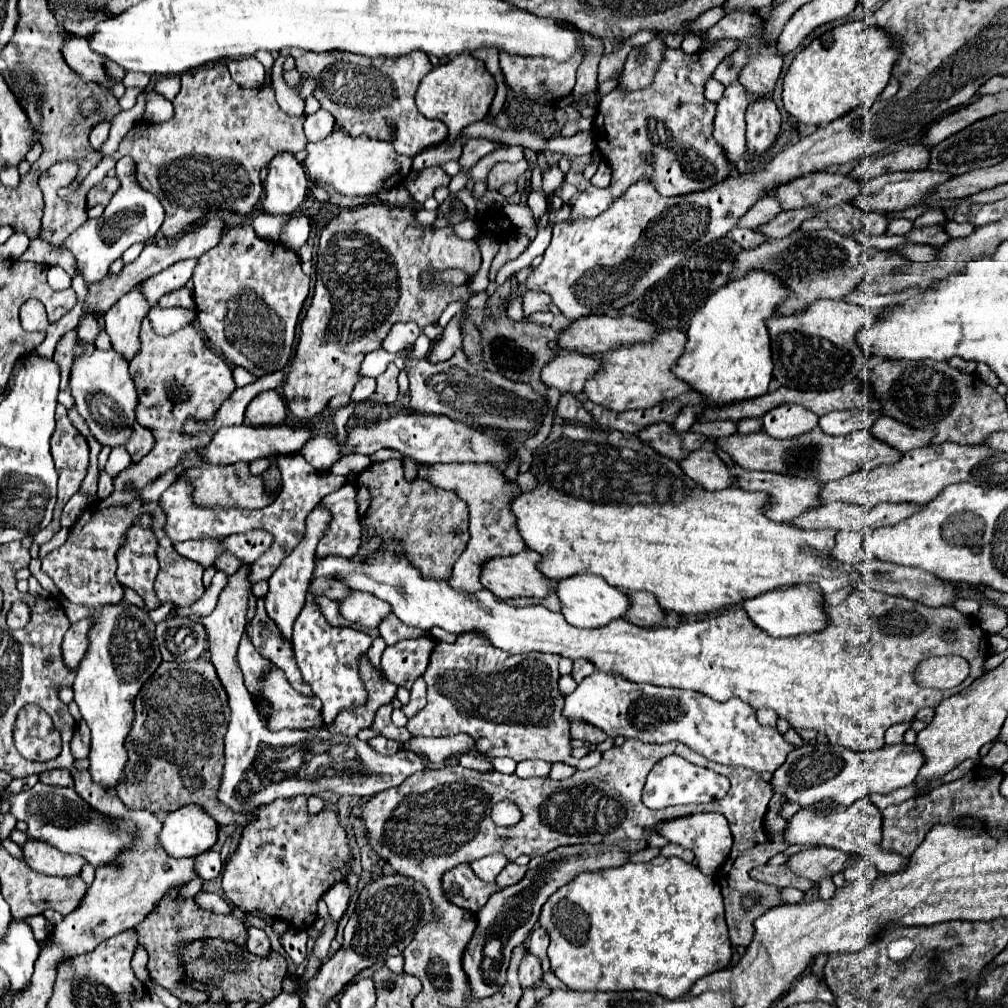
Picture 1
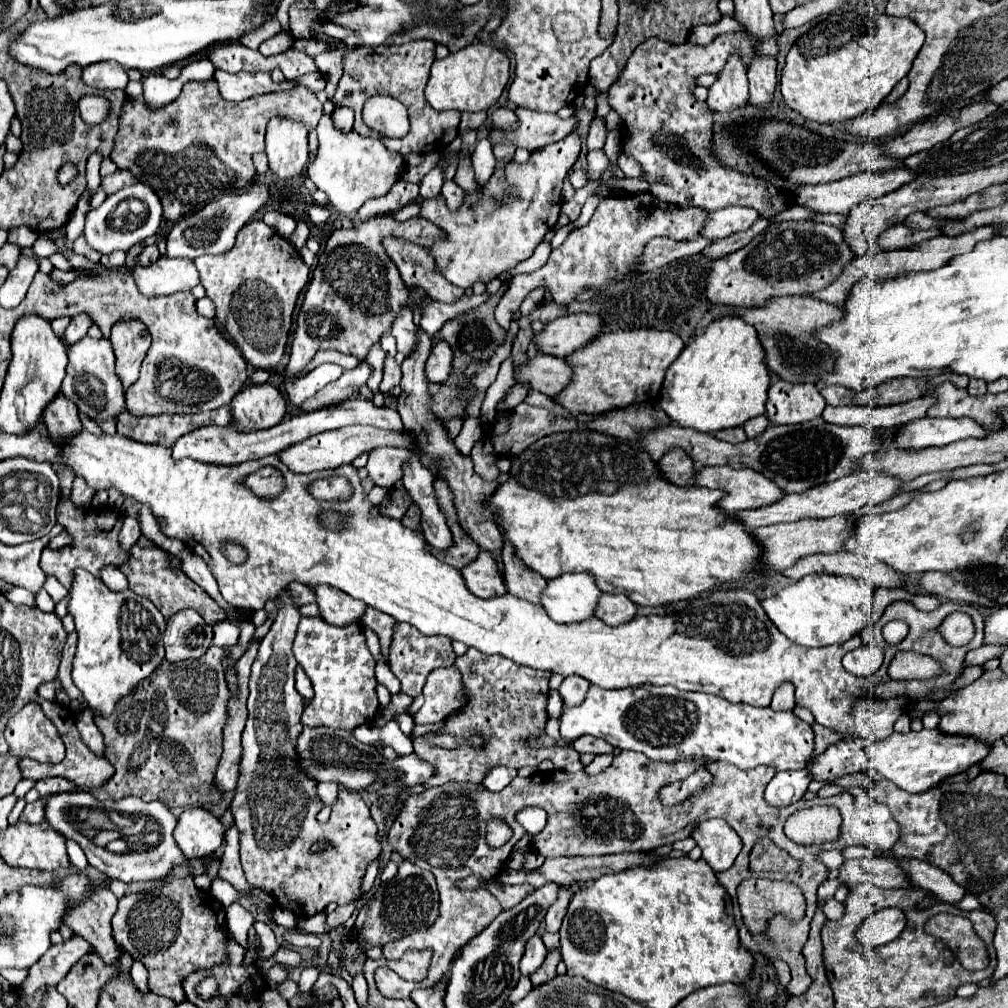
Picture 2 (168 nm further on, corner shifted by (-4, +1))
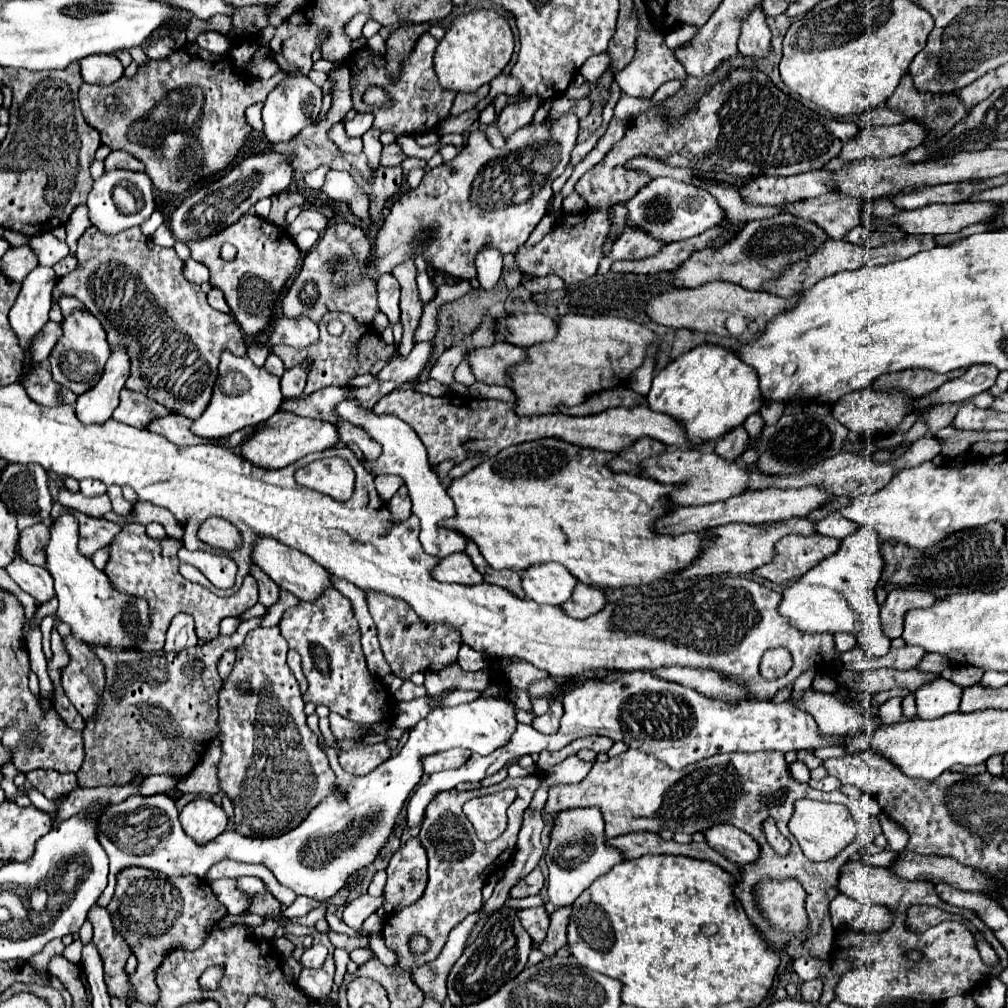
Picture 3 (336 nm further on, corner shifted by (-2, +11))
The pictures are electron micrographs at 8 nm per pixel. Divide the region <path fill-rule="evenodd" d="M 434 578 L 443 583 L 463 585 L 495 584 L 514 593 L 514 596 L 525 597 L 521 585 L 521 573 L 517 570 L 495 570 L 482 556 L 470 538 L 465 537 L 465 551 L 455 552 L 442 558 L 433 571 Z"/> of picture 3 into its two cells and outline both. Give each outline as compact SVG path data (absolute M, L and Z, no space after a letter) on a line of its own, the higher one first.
M465 537L465 552L473 560L476 569L482 573L487 584L495 584L495 586L506 588L514 593L514 596L525 597L521 585L521 573L518 573L517 570L495 570L495 568L491 568L490 564L486 563L486 559L482 556L480 548L473 541L470 541L468 537Z
M465 551L442 558L433 575L436 580L443 583L477 585L485 582L484 576L476 569L473 560Z

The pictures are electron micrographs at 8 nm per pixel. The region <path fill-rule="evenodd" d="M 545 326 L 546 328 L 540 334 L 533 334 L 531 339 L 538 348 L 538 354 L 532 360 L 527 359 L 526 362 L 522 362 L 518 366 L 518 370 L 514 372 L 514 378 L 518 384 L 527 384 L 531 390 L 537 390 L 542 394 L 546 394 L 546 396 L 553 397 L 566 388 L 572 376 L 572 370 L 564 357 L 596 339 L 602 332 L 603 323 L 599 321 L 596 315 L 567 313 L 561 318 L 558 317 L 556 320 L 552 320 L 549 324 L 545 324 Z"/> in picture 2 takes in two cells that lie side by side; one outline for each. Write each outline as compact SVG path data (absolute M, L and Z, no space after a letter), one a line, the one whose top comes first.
M567 313L545 326L540 334L533 334L531 340L538 352L557 358L564 358L588 345L603 329L596 315L585 313Z
M540 352L532 360L522 362L514 372L516 383L527 384L531 390L549 397L557 396L564 390L571 376L572 370L564 358Z

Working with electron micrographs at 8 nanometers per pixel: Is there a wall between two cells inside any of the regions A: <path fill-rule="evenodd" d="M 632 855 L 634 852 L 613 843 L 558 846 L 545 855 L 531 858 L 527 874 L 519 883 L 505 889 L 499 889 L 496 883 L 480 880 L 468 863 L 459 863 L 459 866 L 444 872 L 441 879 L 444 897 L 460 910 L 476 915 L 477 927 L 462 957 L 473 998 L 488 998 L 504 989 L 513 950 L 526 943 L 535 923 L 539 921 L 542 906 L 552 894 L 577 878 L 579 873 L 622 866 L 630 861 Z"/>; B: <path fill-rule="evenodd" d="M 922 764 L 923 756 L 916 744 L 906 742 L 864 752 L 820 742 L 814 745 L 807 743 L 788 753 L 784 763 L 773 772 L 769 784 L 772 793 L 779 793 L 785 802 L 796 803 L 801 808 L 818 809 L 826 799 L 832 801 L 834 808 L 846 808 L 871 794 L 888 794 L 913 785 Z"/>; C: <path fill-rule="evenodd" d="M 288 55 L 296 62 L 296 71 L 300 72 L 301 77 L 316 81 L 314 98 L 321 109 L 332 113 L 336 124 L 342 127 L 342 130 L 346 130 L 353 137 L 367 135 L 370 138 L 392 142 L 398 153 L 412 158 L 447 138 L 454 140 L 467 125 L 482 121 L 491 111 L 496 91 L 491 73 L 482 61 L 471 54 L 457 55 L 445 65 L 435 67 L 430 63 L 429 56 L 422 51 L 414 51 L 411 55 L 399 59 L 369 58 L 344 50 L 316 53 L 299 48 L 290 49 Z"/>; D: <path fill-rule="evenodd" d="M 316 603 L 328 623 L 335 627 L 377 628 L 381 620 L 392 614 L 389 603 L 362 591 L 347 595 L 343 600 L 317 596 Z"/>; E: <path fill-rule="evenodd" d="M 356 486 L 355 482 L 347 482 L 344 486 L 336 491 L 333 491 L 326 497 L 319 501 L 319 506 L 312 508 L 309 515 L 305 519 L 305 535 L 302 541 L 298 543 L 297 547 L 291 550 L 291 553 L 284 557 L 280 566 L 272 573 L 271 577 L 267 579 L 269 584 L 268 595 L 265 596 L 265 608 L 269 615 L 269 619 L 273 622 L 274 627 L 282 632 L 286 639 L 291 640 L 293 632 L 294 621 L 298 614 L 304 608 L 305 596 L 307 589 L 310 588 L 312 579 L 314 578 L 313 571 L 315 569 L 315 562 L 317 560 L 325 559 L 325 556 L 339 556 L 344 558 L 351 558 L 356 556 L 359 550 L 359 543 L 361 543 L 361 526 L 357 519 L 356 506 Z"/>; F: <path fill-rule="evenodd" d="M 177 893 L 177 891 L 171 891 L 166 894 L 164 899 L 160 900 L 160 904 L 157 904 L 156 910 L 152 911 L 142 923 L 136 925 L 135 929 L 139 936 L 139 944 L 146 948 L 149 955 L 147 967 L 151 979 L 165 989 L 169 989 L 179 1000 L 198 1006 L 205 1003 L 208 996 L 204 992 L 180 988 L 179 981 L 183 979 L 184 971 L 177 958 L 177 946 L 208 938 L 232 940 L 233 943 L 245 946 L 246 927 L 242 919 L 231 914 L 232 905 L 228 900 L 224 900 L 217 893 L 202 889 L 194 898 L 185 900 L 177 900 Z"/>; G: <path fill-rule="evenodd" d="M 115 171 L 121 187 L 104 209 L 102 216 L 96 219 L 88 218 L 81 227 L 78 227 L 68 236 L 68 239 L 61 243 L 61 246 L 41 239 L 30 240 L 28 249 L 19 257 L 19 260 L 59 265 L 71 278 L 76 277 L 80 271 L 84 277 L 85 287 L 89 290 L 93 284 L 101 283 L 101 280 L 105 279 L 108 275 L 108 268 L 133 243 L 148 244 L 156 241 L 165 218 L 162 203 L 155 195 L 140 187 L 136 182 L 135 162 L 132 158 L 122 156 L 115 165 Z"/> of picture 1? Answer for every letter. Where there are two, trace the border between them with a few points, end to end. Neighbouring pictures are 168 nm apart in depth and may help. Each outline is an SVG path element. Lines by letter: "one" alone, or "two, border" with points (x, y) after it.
A: two, border (499, 889), (486, 901), (475, 914)
B: one
C: two, border (433, 67), (417, 86), (414, 103), (428, 118), (441, 120), (448, 129), (448, 137)
D: two, border (341, 600), (339, 611), (349, 621), (356, 622), (362, 628)
E: two, border (319, 506), (325, 506), (332, 517), (323, 536), (316, 545), (314, 553), (316, 560)
F: two, border (194, 898), (194, 902), (203, 909), (220, 914), (231, 914)
G: two, border (61, 246), (73, 255), (79, 270)

